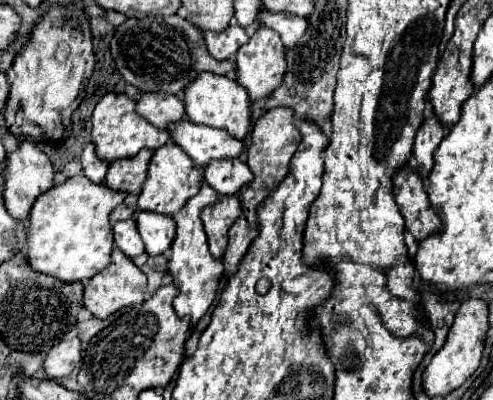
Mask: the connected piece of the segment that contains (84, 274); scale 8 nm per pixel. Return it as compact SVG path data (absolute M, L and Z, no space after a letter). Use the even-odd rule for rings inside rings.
M84 175L66 179L62 185L42 193L28 217L28 247L26 257L34 271L54 275L64 283L88 281L98 271L110 265L114 247L110 213L124 201L124 193L112 191L106 185L94 185Z

